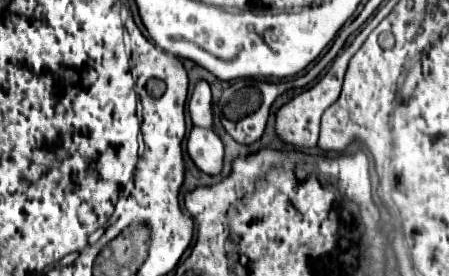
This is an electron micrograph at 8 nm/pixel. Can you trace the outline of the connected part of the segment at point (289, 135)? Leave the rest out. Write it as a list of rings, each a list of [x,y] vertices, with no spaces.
[[[372,23],[368,26],[367,24],[364,25],[352,44],[340,52],[336,59],[334,59],[334,63],[330,65],[330,69],[326,71],[326,75],[324,75],[314,87],[310,87],[306,93],[296,95],[292,101],[288,101],[286,105],[280,107],[280,111],[276,113],[276,133],[278,133],[286,143],[292,143],[294,147],[314,147],[314,145],[318,143],[320,117],[322,117],[322,113],[338,99],[340,89],[342,89],[342,77],[344,77],[344,73],[346,73],[346,65],[349,64],[350,57],[353,57],[358,49],[360,49],[368,35],[376,27],[377,26],[372,26]]]

